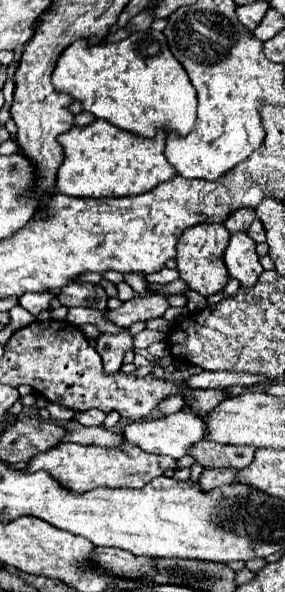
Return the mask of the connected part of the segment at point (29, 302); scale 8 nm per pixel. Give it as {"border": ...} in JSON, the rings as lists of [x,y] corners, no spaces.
{"border":[[[42,292],[42,294],[26,294],[26,296],[22,296],[22,300],[20,300],[20,304],[28,310],[28,312],[32,312],[34,316],[36,314],[40,314],[42,310],[48,310],[50,308],[50,302],[54,300],[56,296],[52,294],[52,292]]]}

